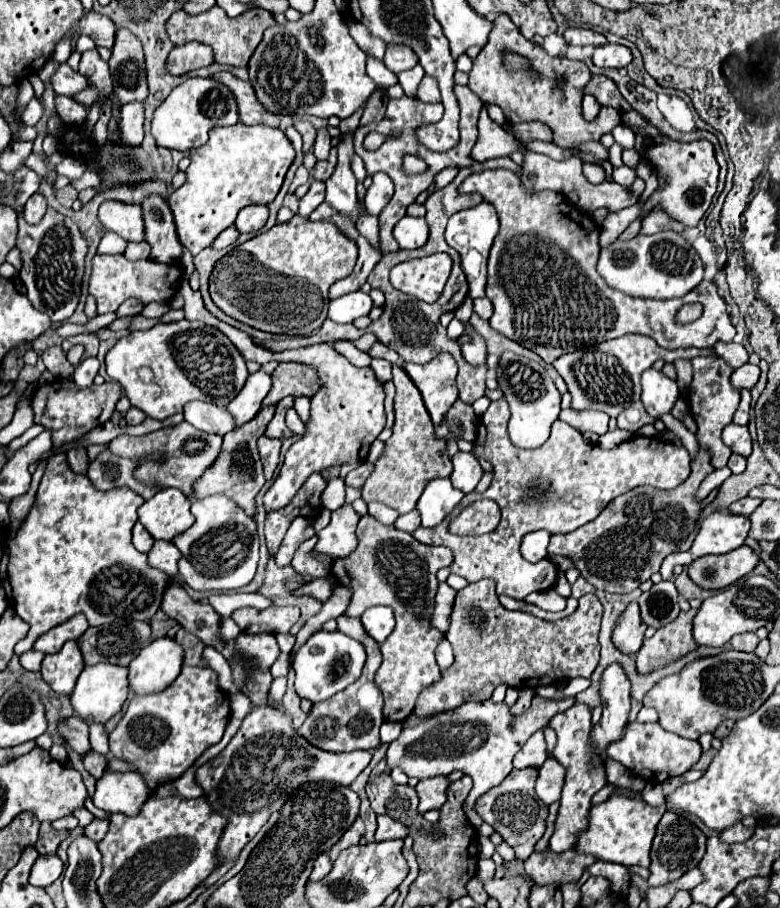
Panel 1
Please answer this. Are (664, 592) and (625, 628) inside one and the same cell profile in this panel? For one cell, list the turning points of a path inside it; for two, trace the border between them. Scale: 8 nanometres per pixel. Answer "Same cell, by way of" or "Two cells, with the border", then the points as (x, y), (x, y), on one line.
Two cells, with the border (637, 601), (637, 603), (639, 604), (640, 616), (642, 617), (644, 624), (647, 624), (647, 627)

